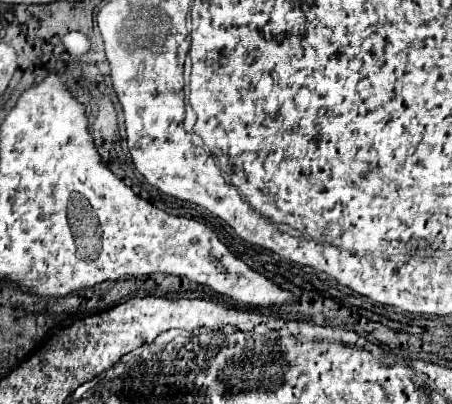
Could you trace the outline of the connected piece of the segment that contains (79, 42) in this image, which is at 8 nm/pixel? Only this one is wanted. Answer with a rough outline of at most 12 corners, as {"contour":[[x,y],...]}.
{"contour":[[77,31],[63,39],[75,57],[89,51],[89,39]]}

